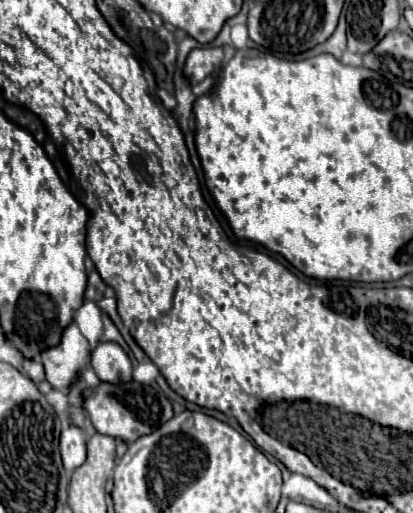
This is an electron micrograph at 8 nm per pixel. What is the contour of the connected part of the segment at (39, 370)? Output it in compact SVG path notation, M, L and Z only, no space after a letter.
M23 360L23 366L25 366L25 372L27 376L37 384L41 380L45 380L45 372L43 372L43 364L39 360Z

